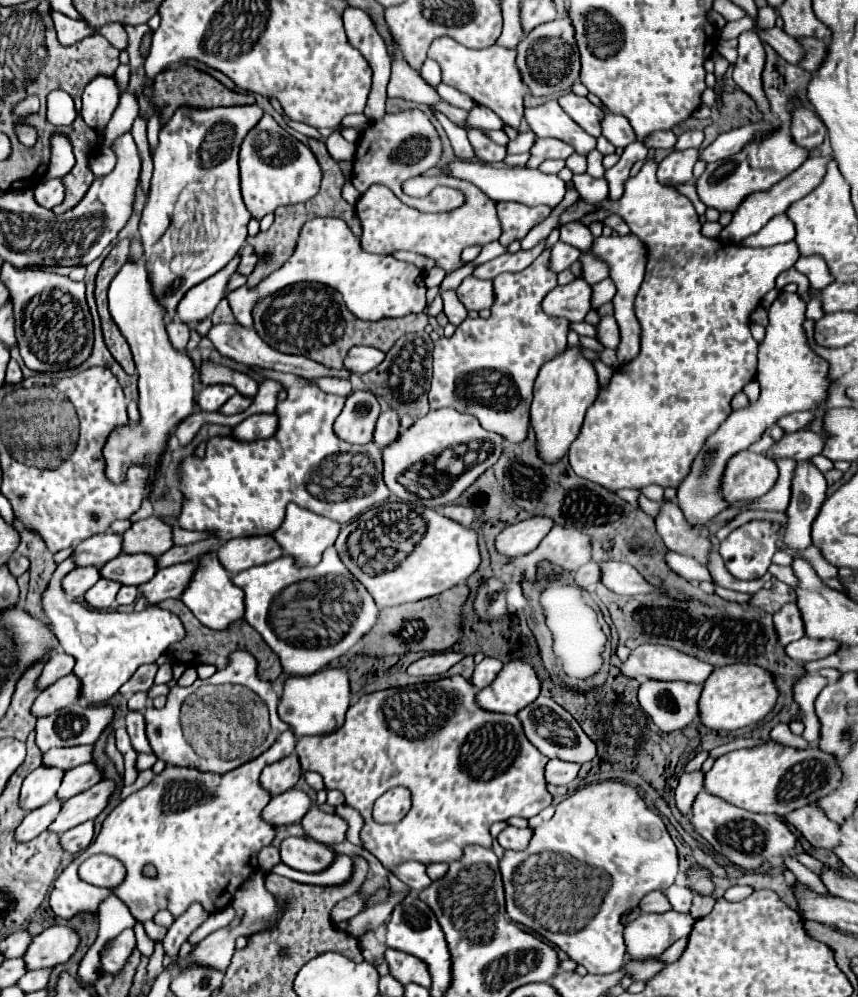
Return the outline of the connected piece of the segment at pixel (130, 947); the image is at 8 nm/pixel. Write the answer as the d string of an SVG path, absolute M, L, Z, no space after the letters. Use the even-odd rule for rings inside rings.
M132 929L122 931L116 939L112 939L112 941L108 943L108 947L106 947L104 953L102 953L104 971L106 971L108 975L118 975L118 973L124 969L128 957L132 955L132 951L134 951L134 947L136 947L134 931L132 931Z

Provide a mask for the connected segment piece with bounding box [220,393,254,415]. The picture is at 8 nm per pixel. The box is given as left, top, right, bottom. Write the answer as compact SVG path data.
M236 393L222 409L220 409L220 413L224 413L224 415L234 415L234 413L242 413L244 409L248 409L250 405L252 405L252 401L254 401L254 397L242 397L240 393Z

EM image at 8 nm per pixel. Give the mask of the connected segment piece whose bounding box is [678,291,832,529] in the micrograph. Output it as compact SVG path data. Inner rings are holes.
M782 291L778 295L778 299L772 303L772 307L768 309L770 321L766 327L766 337L758 345L758 365L756 365L756 375L754 375L754 379L760 385L760 397L756 401L752 401L748 407L732 411L730 417L726 417L726 421L722 421L722 425L706 439L706 445L702 445L702 453L698 453L698 457L692 461L686 481L682 481L682 485L678 487L678 505L686 517L686 523L692 529L708 527L724 509L730 507L730 505L726 505L726 499L722 497L722 493L718 493L718 485L722 485L722 473L726 471L726 461L730 457L734 457L740 451L746 451L752 443L756 443L764 435L764 431L768 427L776 425L776 421L780 417L796 413L796 411L816 411L818 407L822 407L828 401L828 391L832 387L832 379L828 377L826 361L822 357L818 357L808 347L808 339L806 339L806 331L804 331L804 321L806 321L804 313L806 313L806 303L796 293L782 293Z

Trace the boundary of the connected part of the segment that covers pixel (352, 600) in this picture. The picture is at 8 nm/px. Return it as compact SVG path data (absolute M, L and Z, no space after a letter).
M334 547L326 549L322 561L316 567L296 567L294 557L280 557L272 563L246 569L232 577L232 583L246 593L248 623L264 637L268 647L280 657L284 673L288 675L312 675L326 667L330 661L344 655L356 645L366 631L378 621L378 607L364 585L342 565Z

